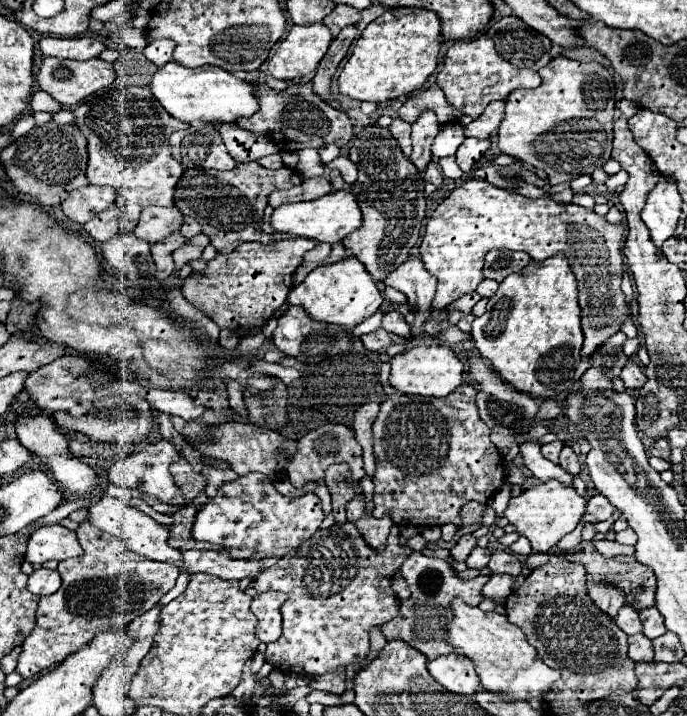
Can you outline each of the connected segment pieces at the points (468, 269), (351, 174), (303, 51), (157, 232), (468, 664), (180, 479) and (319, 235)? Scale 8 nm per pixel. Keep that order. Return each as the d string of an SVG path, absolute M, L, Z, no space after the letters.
M467 179L461 187L453 189L447 199L433 211L427 221L425 235L419 247L421 259L427 269L437 277L437 295L433 299L435 309L445 309L459 297L473 293L477 285L483 281L483 257L491 249L508 249L524 251L535 261L543 261L555 253L565 253L567 257L575 257L575 277L579 283L579 305L583 311L583 357L589 357L599 345L607 341L613 333L619 331L621 321L631 313L625 295L621 291L621 275L623 275L623 255L621 255L621 239L623 239L623 225L611 225L605 217L599 217L593 209L585 209L579 205L561 205L553 199L527 199L519 193L511 193L499 187L491 187L483 179Z
M341 155L341 157L337 157L335 161L331 161L331 163L329 163L329 169L337 169L337 171L343 175L345 183L353 183L353 181L357 179L357 169L355 169L353 161L351 161L347 155Z
M313 23L313 25L293 25L283 41L279 41L275 55L267 61L267 71L275 79L295 79L297 75L307 75L317 69L319 61L323 59L333 35L323 23Z
M147 207L143 209L139 223L135 227L135 237L149 243L165 239L169 233L177 231L183 223L183 215L177 207Z
M459 651L427 661L427 669L431 677L451 693L471 697L479 689L479 677L473 661Z
M181 461L181 463L171 465L171 473L175 477L175 483L183 489L183 493L187 497L187 503L191 503L193 497L201 489L205 489L205 477L199 475L199 473L193 473L191 471L191 465L187 465L187 461Z
M341 189L341 191L333 191L329 195L323 195L319 199L313 199L313 201L285 203L273 211L269 223L275 233L289 233L289 235L299 235L299 237L307 237L307 239L335 243L335 241L341 241L351 231L361 227L361 211L359 211L359 205L357 205L353 193Z

